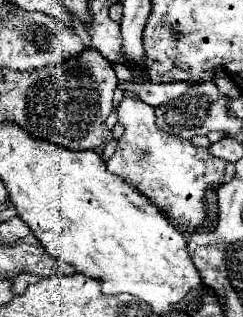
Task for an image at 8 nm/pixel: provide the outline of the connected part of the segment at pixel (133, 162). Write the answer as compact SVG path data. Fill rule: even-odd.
M136 94L126 96L118 106L118 124L124 126L124 134L118 140L118 148L106 162L108 170L148 196L164 214L174 222L188 224L188 228L202 226L206 218L204 190L220 186L224 182L226 160L214 158L208 148L196 148L190 140L172 138L162 132L154 122L154 108L140 102Z

